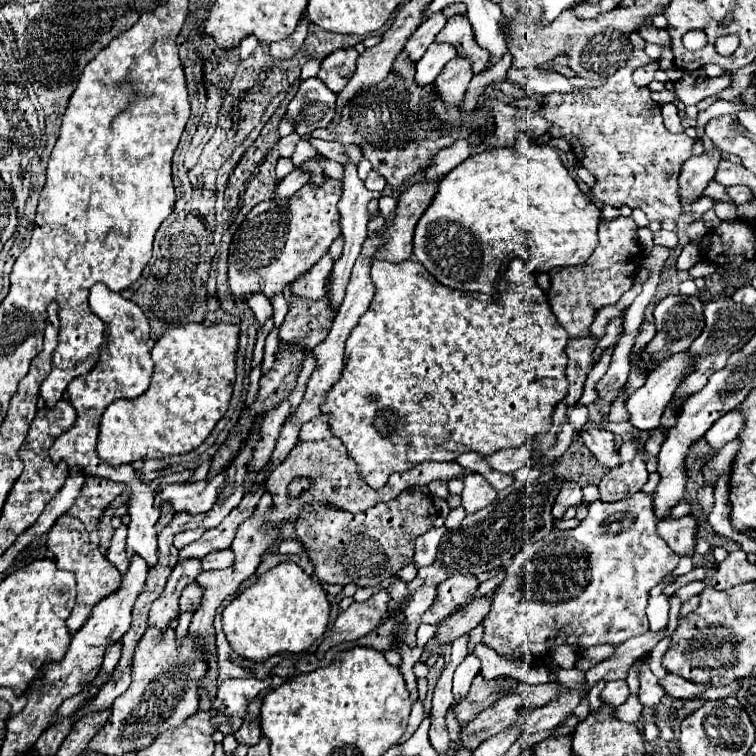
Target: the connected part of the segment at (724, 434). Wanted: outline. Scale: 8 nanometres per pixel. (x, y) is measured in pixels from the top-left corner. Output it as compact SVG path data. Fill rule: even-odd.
M736 409L728 415L724 415L722 419L718 419L710 429L708 433L704 435L706 437L706 443L710 445L710 449L714 451L720 451L726 443L730 443L732 439L736 439L738 431L744 427L744 415Z

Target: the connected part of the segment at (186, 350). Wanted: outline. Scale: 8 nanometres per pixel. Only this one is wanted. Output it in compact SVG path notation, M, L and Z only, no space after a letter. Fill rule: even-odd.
M190 323L170 327L154 345L154 375L148 391L136 399L118 399L100 421L98 455L110 465L136 459L162 459L194 451L228 411L236 381L240 327L232 323Z

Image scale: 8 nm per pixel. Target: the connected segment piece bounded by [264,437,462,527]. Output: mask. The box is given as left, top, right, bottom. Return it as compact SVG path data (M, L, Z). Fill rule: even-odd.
M328 437L324 441L304 441L304 443L298 443L288 453L284 463L280 463L274 471L270 471L270 477L266 481L268 483L266 491L270 491L270 495L272 495L274 509L268 515L264 515L264 523L270 527L280 525L280 523L288 523L288 521L294 523L304 505L330 505L330 507L340 507L342 511L348 511L348 513L360 513L360 511L366 511L368 507L374 507L378 503L388 503L388 501L396 499L402 491L412 489L416 485L428 485L430 481L436 481L436 479L448 481L452 477L458 477L460 473L462 473L462 467L458 463L420 463L410 471L390 475L386 487L370 489L358 477L356 465L350 459L346 447L342 445L342 441L338 437ZM300 475L312 477L312 486L306 493L302 493L300 499L290 499L288 497L288 483Z

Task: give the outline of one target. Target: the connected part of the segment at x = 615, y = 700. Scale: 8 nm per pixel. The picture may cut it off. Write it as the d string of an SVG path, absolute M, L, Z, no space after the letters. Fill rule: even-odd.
M610 681L610 683L606 683L606 687L600 693L600 701L606 703L608 707L618 707L628 699L628 695L630 695L630 691L624 681Z

